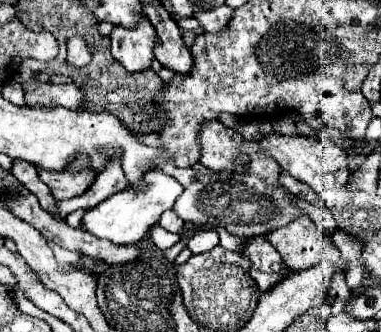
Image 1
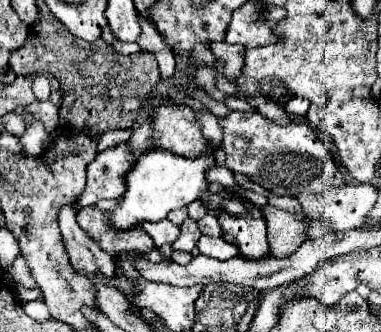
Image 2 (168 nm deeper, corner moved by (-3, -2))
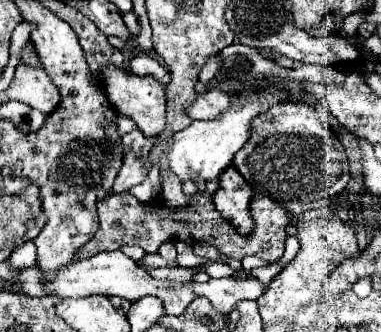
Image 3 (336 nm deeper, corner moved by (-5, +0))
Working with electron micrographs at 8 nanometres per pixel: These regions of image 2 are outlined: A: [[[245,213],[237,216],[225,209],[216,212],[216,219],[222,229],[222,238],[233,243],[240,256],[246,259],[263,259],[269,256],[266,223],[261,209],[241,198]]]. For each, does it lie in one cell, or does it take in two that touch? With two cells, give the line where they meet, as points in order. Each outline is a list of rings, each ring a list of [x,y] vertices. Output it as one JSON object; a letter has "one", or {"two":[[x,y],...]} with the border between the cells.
{"A":"one"}

